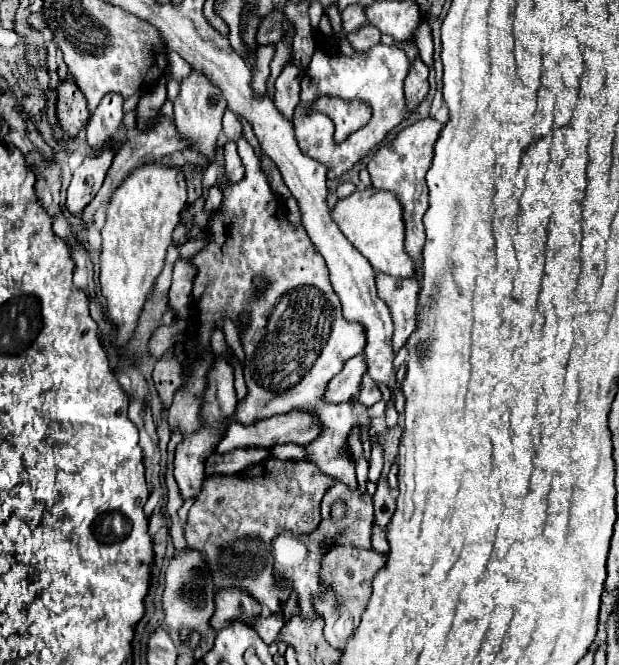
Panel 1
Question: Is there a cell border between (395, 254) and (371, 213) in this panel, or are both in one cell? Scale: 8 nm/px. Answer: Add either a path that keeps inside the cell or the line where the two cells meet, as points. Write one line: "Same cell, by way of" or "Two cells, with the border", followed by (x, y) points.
Same cell, by way of (376, 238)

